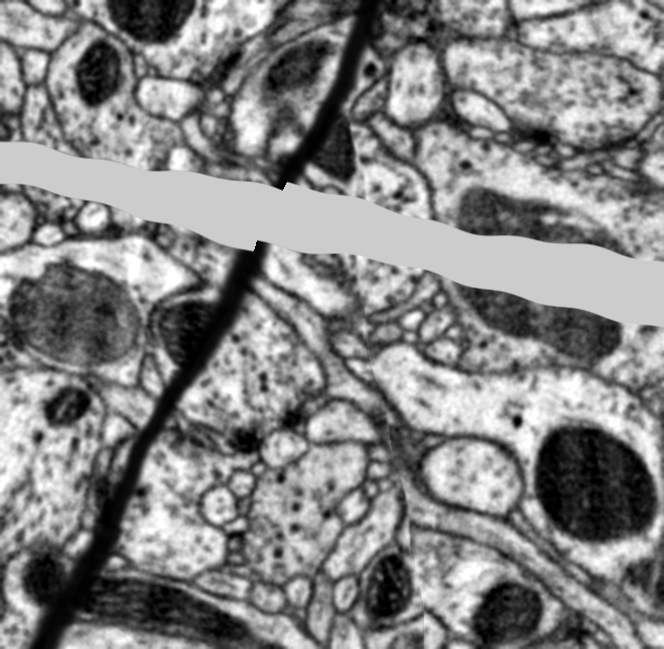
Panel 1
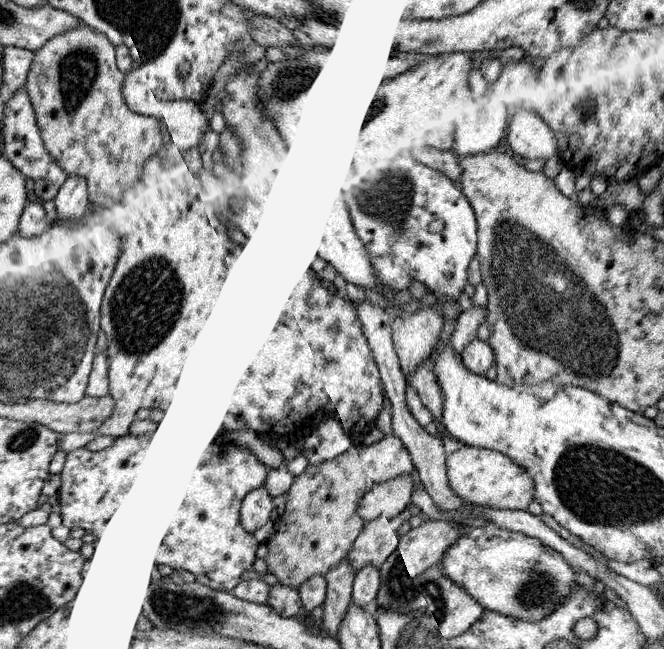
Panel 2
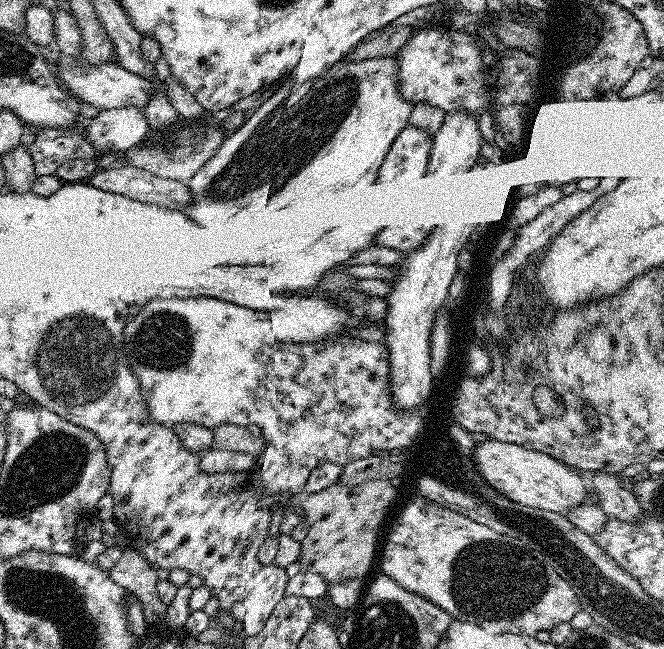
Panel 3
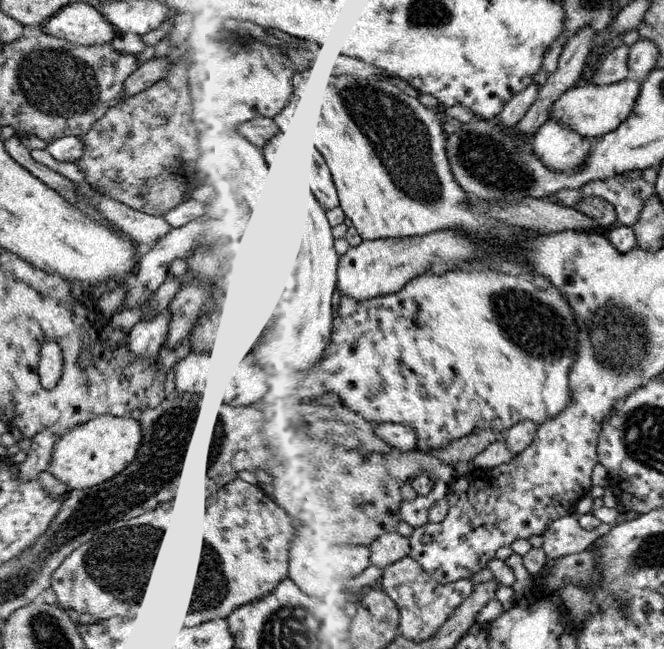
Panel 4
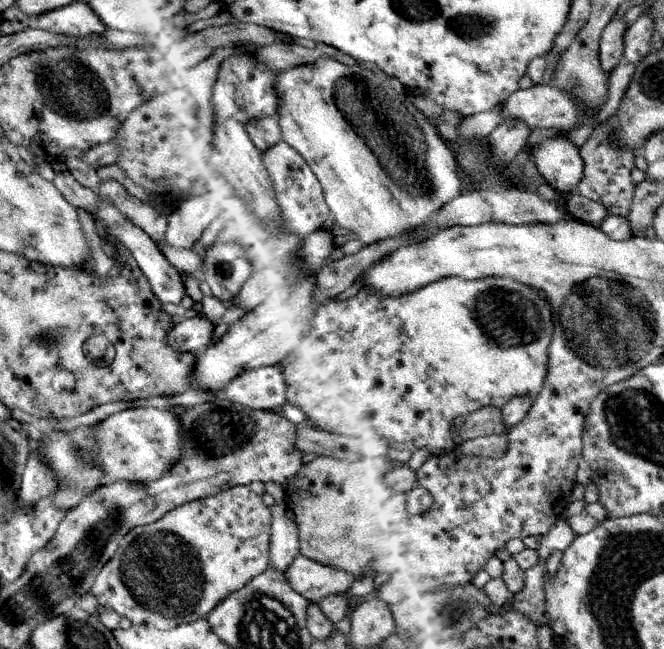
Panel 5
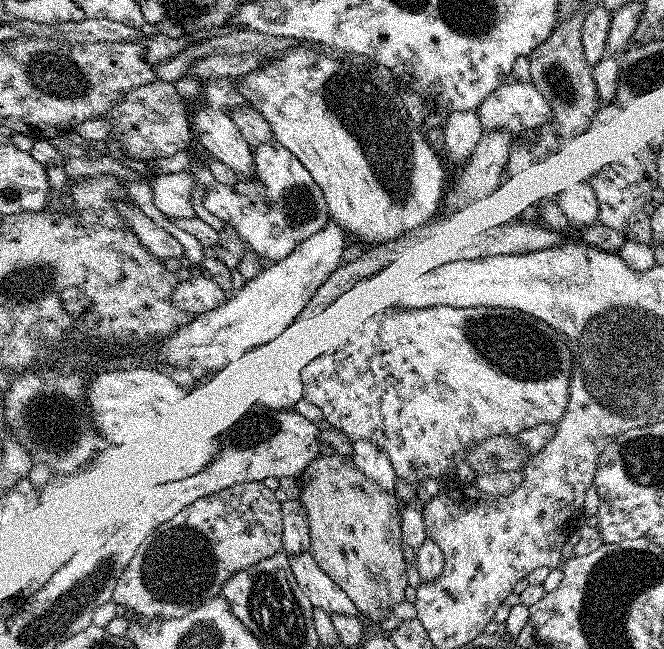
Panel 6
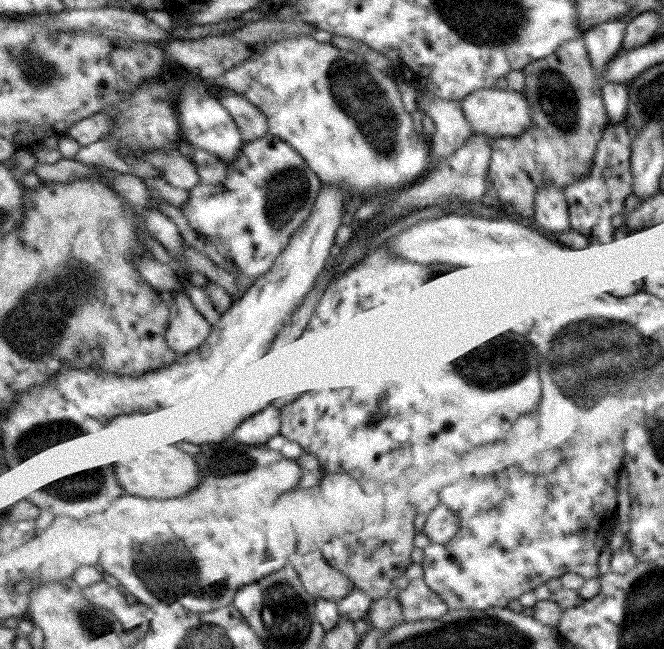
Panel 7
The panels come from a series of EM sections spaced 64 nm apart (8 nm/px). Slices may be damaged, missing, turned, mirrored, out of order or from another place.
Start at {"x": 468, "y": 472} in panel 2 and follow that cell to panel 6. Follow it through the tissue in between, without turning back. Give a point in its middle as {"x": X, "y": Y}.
{"x": 141, "y": 408}

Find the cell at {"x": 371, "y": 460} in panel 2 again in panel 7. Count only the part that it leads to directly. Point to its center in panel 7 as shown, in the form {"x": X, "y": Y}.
{"x": 238, "y": 478}

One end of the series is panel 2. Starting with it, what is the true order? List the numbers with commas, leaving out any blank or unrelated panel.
2, 1, 7, 6, 5, 3, 4

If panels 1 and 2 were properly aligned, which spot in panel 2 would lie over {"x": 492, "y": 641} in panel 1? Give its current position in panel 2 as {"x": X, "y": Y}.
{"x": 522, "y": 618}

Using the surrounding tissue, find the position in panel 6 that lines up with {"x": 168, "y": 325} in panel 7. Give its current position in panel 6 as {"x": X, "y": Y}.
{"x": 181, "y": 287}

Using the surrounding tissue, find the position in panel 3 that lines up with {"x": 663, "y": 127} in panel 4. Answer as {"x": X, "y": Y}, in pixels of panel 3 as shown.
{"x": 23, "y": 96}

